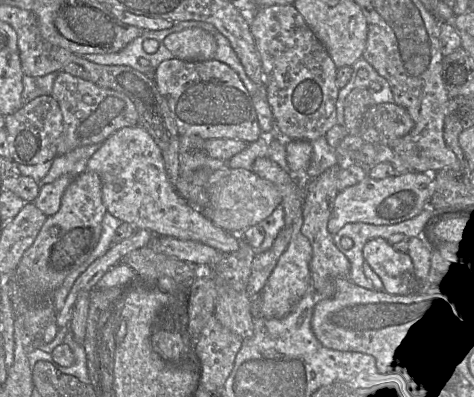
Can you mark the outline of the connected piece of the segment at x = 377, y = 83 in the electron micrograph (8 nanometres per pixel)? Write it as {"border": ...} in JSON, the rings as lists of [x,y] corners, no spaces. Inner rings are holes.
{"border":[[[359,58],[352,65],[352,75],[349,82],[339,89],[336,101],[336,118],[338,125],[344,125],[344,103],[349,93],[355,88],[364,88],[371,95],[373,105],[382,103],[395,103],[394,97],[388,81],[380,76],[377,71],[363,58]],[[360,69],[366,69],[368,77],[362,79],[358,77]]]}

